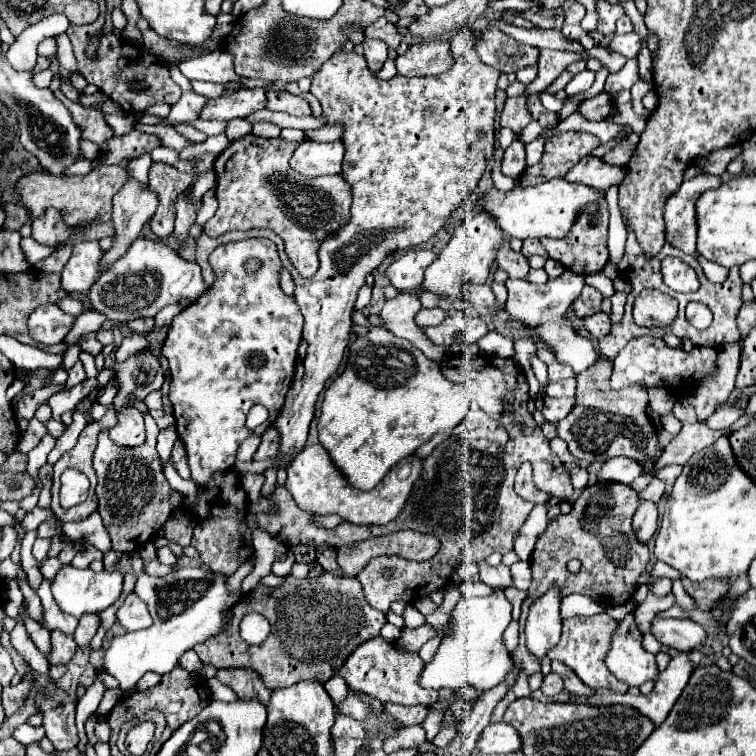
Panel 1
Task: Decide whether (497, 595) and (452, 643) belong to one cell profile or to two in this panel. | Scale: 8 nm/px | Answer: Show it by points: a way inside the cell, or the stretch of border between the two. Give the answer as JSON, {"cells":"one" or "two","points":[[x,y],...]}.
{"cells":"one","points":[[459,635]]}

